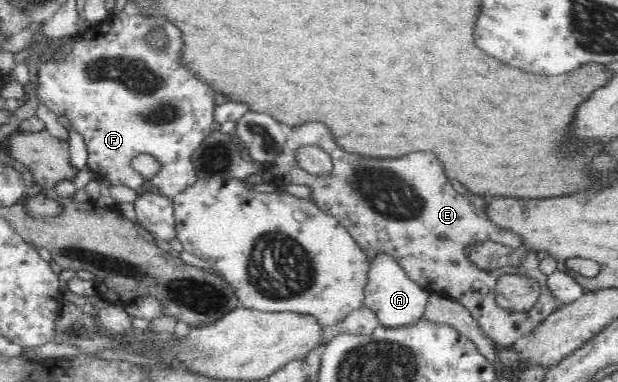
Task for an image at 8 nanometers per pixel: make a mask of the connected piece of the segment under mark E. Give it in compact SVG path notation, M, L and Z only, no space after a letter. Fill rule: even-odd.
M312 122L288 130L281 155L267 167L282 188L289 184L310 186L314 203L322 212L335 216L343 224L368 258L378 251L388 251L410 279L428 291L461 302L490 341L500 348L524 342L544 319L562 307L549 293L547 275L539 269L540 258L536 251L529 250L520 266L504 266L494 272L478 270L466 258L465 246L475 242L492 241L522 248L525 246L524 239L492 221L484 209L487 197L475 193L468 197L456 192L451 179L444 174L442 162L432 152L410 152L396 160L352 156L335 144L324 124ZM304 146L319 146L331 156L331 177L322 179L298 165L298 150ZM508 274L529 276L539 282L541 293L530 310L512 313L498 305L496 286L500 278Z

